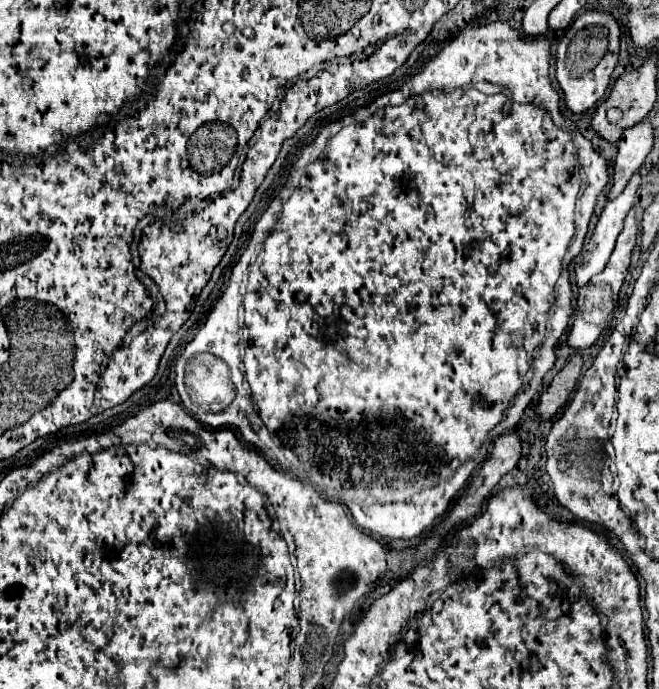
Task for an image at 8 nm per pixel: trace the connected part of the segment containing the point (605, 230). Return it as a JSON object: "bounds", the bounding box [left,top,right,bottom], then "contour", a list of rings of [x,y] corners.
{"bounds":[574,173,640,287],"contour":[[[634,173],[626,189],[614,201],[608,201],[606,207],[602,209],[596,229],[588,241],[588,251],[580,253],[578,259],[574,261],[574,281],[578,287],[584,287],[590,281],[590,277],[594,277],[606,267],[608,257],[614,251],[616,237],[622,231],[622,223],[634,205],[638,187],[640,187],[640,173]]]}

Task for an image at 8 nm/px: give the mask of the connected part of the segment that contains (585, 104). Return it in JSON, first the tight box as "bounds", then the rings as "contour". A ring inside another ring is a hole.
{"bounds":[556,11,620,113],"contour":[[[586,11],[566,29],[556,49],[556,79],[564,91],[568,111],[584,113],[604,97],[612,71],[618,63],[618,49],[620,25],[610,13]]]}

